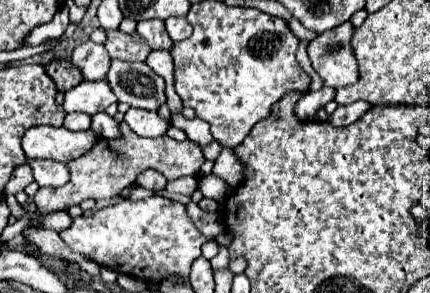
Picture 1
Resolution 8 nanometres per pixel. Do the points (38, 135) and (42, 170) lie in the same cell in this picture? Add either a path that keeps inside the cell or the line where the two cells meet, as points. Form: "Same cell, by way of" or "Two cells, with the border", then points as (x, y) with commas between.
Two cells, with the border (27, 160), (35, 161), (40, 159), (51, 159), (57, 162), (68, 163)

